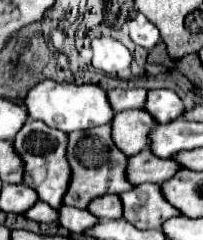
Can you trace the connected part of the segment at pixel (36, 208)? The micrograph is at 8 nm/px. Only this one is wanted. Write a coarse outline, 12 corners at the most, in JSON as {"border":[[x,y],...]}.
{"border":[[36,202],[24,212],[26,220],[56,222],[58,212]]}

